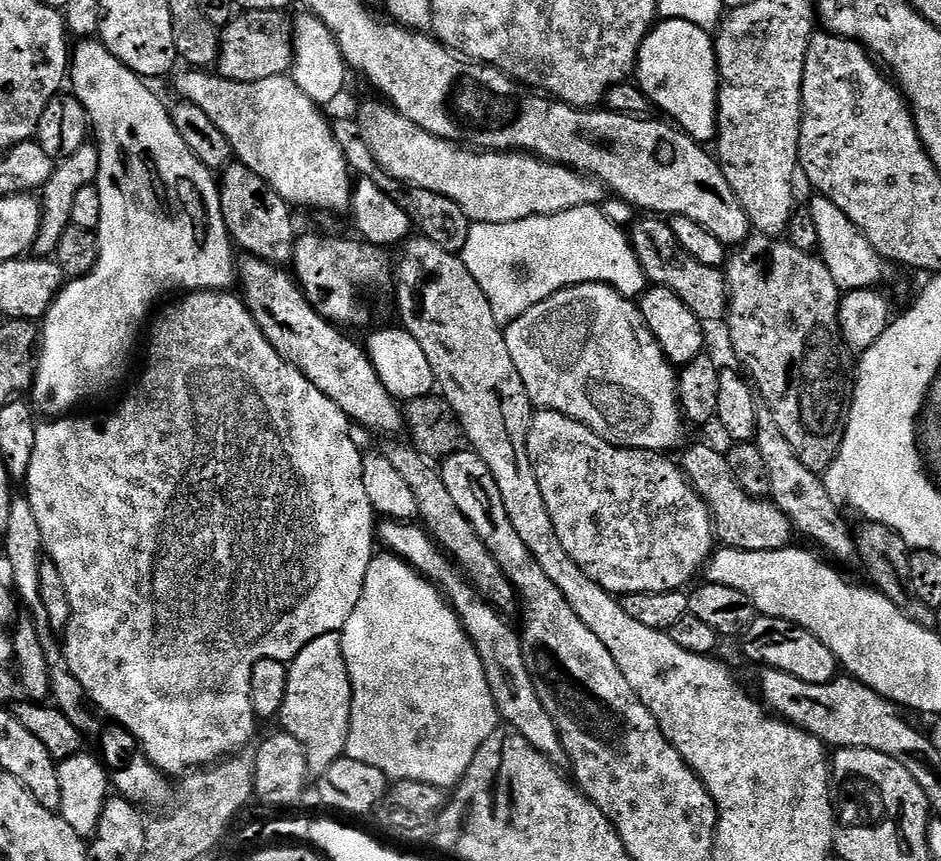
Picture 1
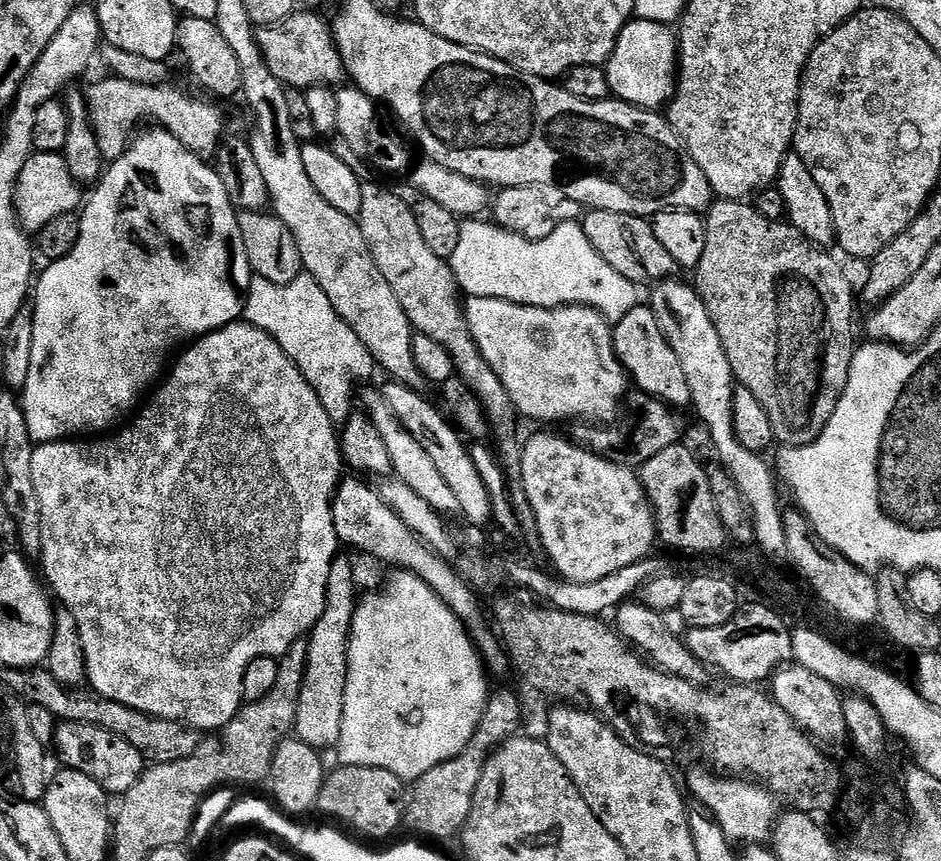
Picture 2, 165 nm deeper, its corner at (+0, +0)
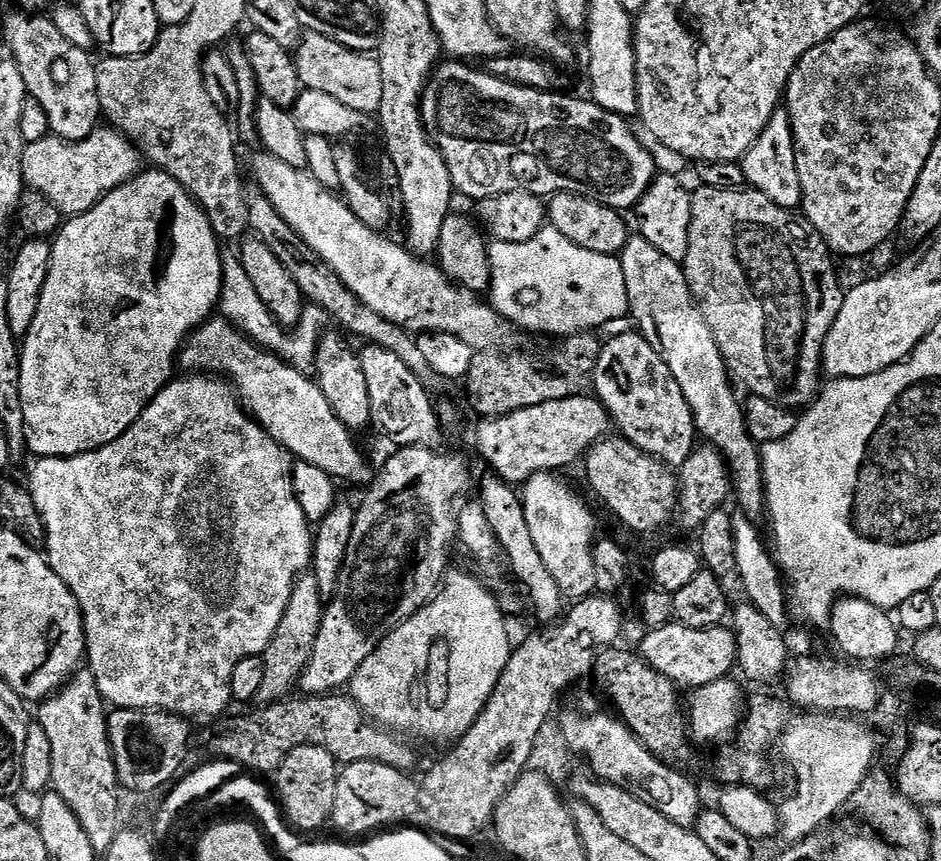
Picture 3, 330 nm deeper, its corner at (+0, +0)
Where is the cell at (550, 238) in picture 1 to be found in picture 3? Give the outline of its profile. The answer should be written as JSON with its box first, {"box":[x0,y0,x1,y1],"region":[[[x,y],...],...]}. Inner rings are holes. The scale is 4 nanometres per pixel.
{"box":[488,226,629,338],"region":[[[544,226],[536,236],[526,242],[489,243],[488,257],[492,266],[490,303],[497,314],[513,326],[556,336],[552,338],[563,338],[575,336],[577,332],[600,330],[596,328],[629,315],[626,274],[622,274],[619,259],[606,254],[594,254],[594,250],[586,250],[582,246],[574,246],[574,242],[570,242],[570,238],[562,238],[556,228]]]}

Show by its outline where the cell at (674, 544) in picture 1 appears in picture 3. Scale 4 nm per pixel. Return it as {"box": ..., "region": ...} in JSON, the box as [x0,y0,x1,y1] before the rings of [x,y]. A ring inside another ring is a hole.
{"box":[522,472,598,601],"region":[[[535,472],[522,486],[522,503],[526,523],[530,525],[530,538],[534,538],[534,546],[538,549],[542,562],[546,562],[546,570],[554,574],[554,582],[558,582],[565,597],[578,601],[596,592],[594,558],[592,557],[592,545],[598,536],[596,516],[588,509],[587,502],[566,481],[559,480],[558,477],[559,475],[551,472]]]}

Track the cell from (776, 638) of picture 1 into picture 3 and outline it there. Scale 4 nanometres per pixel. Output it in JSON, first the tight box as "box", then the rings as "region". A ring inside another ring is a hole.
{"box":[638,622,737,690],"region":[[[669,622],[661,628],[653,628],[644,632],[644,641],[638,647],[638,655],[645,660],[655,672],[670,678],[673,684],[684,690],[701,688],[710,682],[718,682],[729,675],[731,668],[737,667],[736,658],[736,635],[727,627],[717,626],[715,628],[691,628],[685,624]]]}

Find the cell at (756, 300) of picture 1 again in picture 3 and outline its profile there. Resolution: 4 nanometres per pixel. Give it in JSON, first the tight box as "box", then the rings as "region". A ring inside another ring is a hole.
{"box":[682,186,845,410],"region":[[[700,186],[697,189],[692,192],[690,246],[686,250],[682,267],[692,295],[696,297],[700,305],[700,312],[706,318],[706,326],[710,326],[710,334],[714,334],[714,342],[718,342],[718,350],[726,362],[728,375],[741,389],[749,388],[747,391],[751,395],[766,398],[766,402],[774,402],[778,406],[793,410],[807,409],[822,387],[824,339],[826,334],[830,334],[830,326],[834,326],[834,318],[838,318],[838,310],[842,310],[844,301],[845,289],[840,288],[840,276],[832,265],[833,253],[828,251],[826,242],[818,234],[818,230],[814,230],[814,226],[803,214],[778,206],[757,188],[745,186],[735,190],[722,190]]]}

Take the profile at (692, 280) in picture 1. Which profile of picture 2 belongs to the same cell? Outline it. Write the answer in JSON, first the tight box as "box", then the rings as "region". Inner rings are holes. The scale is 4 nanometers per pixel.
{"box":[582,208,678,285],"region":[[[594,208],[583,213],[582,227],[590,246],[594,246],[594,250],[598,250],[601,258],[610,262],[610,266],[614,266],[614,270],[618,270],[622,278],[632,281],[633,284],[651,285],[653,282],[677,275],[678,269],[674,258],[670,258],[662,242],[654,238],[654,230],[645,217]]]}

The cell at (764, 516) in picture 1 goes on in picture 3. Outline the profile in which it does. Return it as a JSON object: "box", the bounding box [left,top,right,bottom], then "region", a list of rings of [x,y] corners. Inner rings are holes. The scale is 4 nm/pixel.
{"box":[583,438,678,532],"region":[[[605,438],[583,457],[588,484],[596,496],[632,532],[656,532],[678,512],[678,476],[668,465],[647,456],[623,438]]]}

